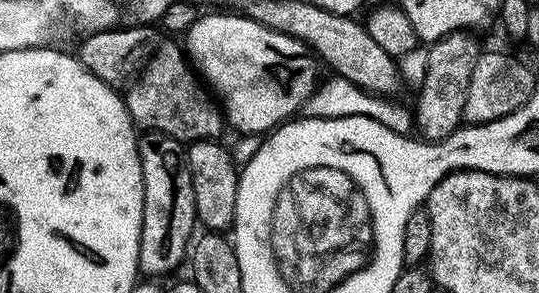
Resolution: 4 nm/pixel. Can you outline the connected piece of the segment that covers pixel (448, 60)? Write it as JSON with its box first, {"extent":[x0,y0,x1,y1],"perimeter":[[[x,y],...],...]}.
{"extent":[414,31,482,141],"perimeter":[[[457,31],[431,42],[425,79],[418,85],[420,94],[416,97],[416,109],[420,112],[420,118],[416,117],[414,121],[415,132],[423,140],[444,141],[464,121],[470,75],[474,75],[474,63],[478,63],[482,52],[480,41],[475,35],[472,31]]]}

